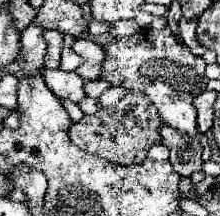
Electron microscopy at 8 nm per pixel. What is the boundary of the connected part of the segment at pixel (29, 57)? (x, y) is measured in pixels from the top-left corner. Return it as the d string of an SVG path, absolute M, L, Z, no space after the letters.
M28 25L20 35L20 69L26 77L34 75L40 67L44 67L46 55L46 41L42 41L42 27Z

